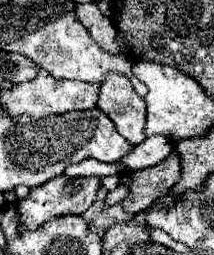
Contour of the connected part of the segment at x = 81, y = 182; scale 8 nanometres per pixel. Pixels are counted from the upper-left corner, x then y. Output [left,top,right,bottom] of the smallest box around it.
[17,176,101,232]

